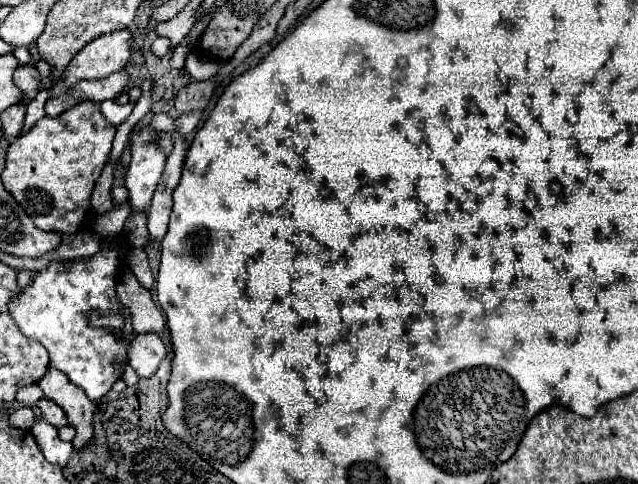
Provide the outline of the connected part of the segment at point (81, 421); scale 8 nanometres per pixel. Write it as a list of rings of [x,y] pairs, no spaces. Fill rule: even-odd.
[[[49,368],[47,374],[39,380],[39,386],[45,392],[45,398],[59,404],[69,420],[69,426],[77,430],[75,438],[71,440],[75,450],[87,448],[93,440],[93,402],[85,396],[81,388],[71,384],[67,376],[55,368]]]

